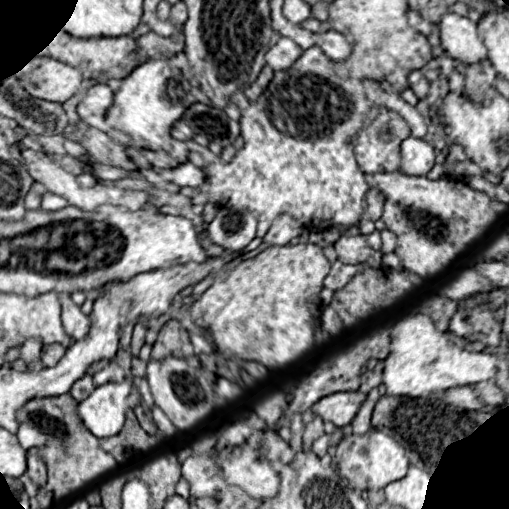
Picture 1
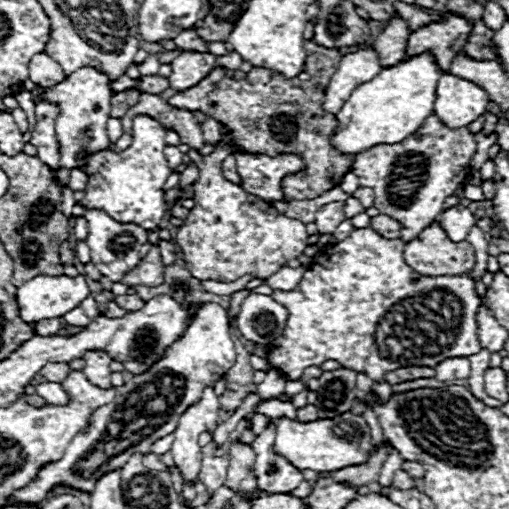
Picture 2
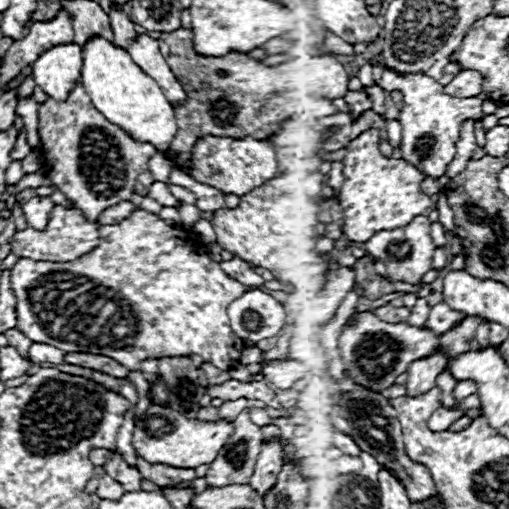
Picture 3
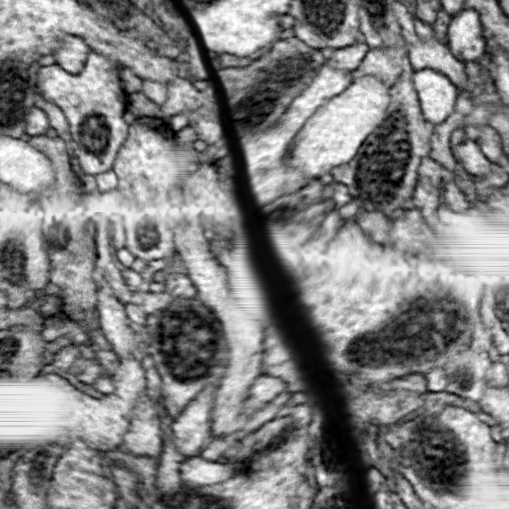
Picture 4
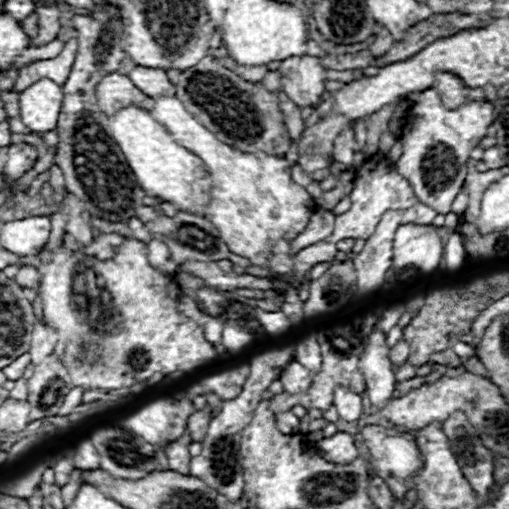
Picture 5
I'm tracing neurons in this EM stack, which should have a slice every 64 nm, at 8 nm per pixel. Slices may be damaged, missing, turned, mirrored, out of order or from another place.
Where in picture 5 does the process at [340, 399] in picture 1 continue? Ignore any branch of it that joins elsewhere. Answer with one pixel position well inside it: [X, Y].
[303, 78]

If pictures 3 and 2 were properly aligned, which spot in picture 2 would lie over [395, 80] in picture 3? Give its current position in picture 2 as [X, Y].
[122, 67]

